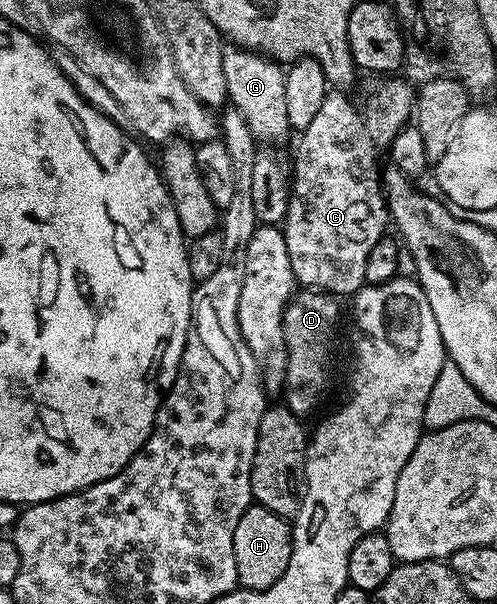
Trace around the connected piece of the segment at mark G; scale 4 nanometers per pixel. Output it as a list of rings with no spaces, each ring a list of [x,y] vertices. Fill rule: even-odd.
[[[228,44],[224,47],[222,56],[222,72],[226,76],[228,89],[228,102],[238,111],[246,124],[250,124],[250,132],[256,137],[257,143],[276,144],[284,142],[290,135],[290,127],[286,120],[286,80],[284,79],[285,67],[281,63],[254,50],[246,50],[242,46]]]

